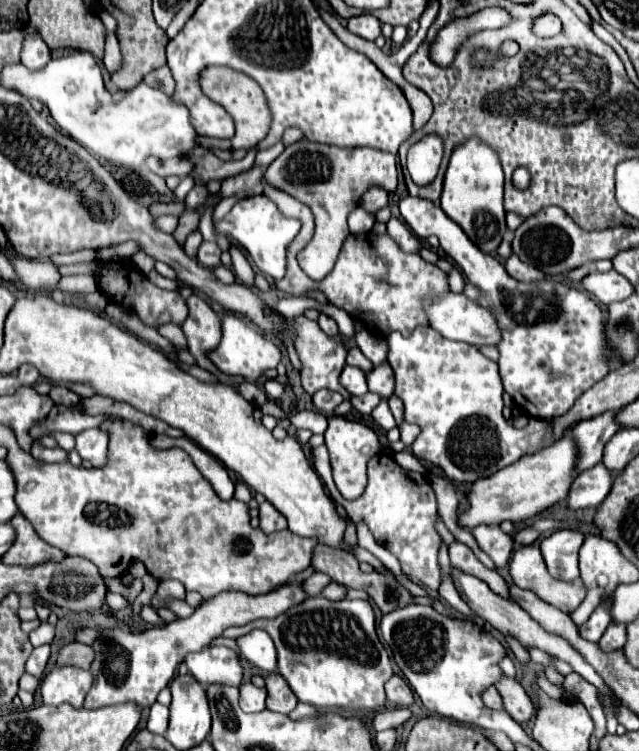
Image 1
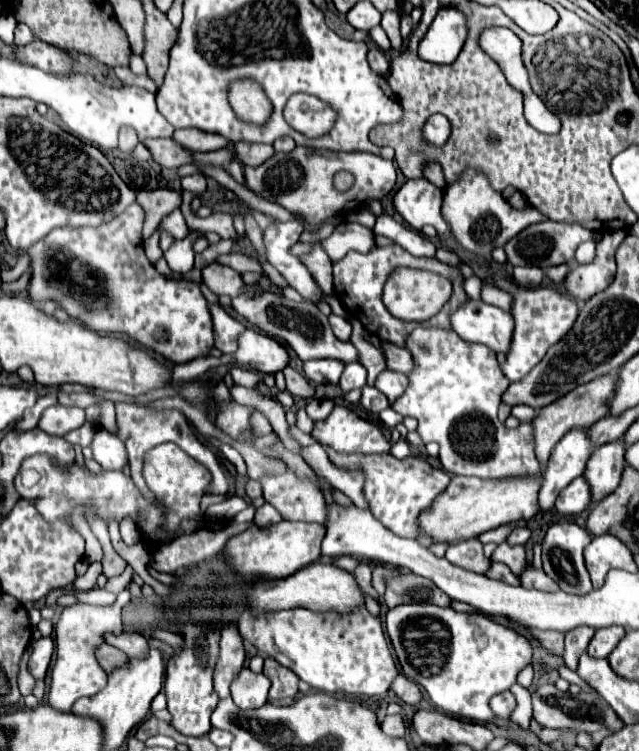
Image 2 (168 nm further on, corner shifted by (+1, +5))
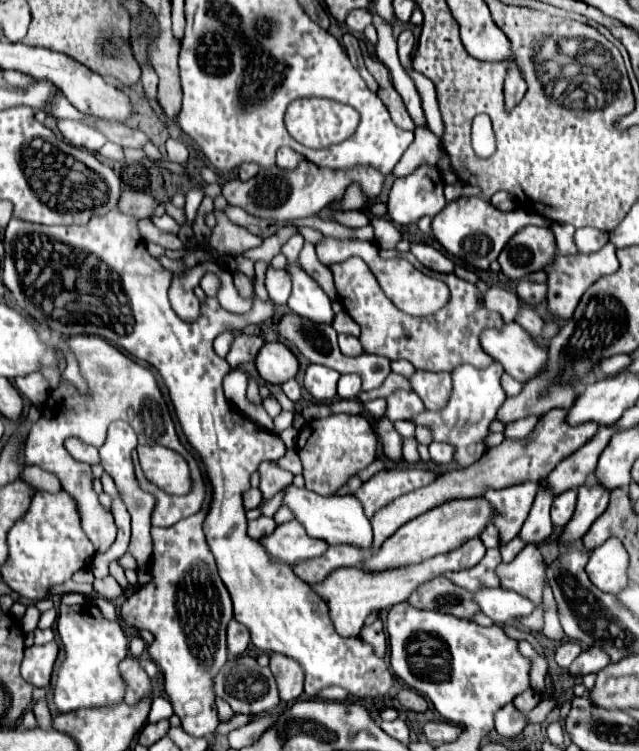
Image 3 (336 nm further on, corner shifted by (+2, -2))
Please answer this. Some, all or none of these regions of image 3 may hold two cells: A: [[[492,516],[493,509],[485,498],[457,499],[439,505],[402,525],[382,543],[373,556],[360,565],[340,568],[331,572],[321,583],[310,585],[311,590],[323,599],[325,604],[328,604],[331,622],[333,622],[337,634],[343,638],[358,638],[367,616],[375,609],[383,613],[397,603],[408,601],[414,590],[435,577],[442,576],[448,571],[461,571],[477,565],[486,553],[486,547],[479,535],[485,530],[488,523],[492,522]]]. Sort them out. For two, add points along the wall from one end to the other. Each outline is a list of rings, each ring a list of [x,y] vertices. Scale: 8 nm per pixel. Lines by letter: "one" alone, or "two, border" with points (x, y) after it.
A: two, border (478, 536), (466, 539), (448, 552), (396, 568), (367, 572), (360, 564)

